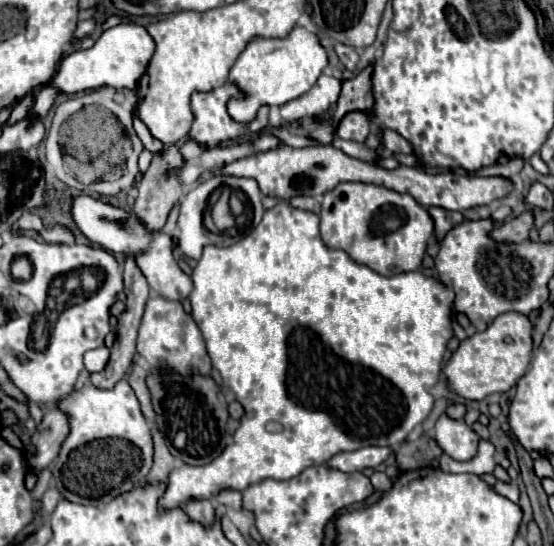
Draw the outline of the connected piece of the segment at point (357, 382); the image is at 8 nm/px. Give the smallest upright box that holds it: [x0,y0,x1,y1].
[158,200,454,510]

